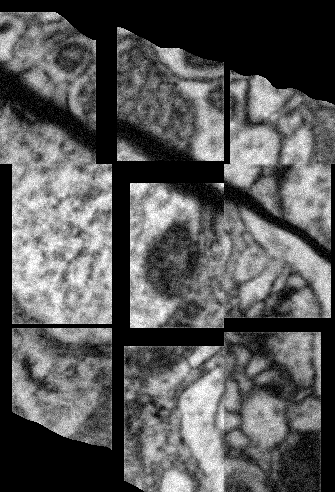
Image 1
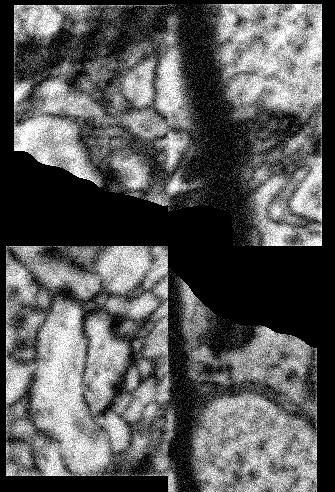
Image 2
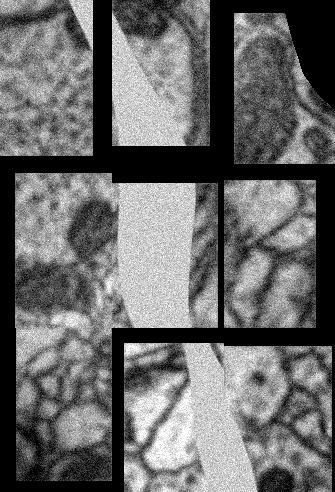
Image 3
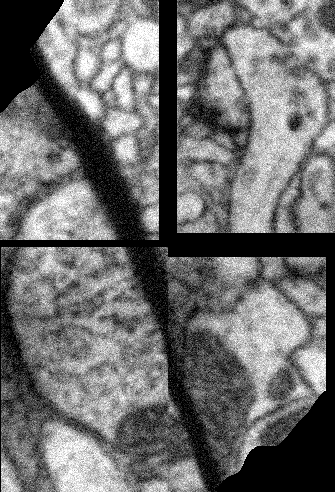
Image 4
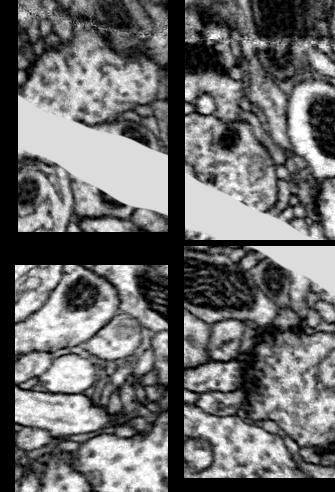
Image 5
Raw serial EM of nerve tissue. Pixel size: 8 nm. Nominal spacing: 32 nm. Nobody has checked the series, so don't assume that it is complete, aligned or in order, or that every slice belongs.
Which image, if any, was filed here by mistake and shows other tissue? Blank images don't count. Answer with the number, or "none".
5

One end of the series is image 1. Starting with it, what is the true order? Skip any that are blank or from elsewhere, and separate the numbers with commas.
1, 4, 3, 2

